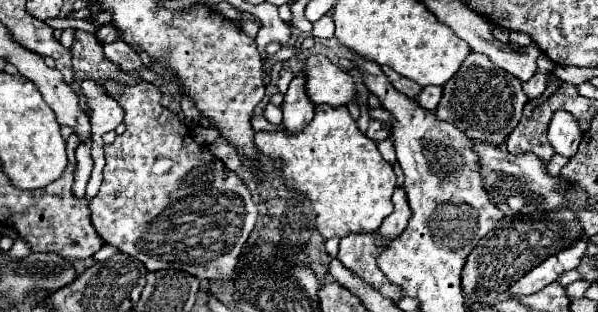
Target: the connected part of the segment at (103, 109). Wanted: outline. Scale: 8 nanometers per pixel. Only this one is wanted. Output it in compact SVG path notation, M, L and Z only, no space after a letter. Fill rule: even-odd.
M83 84L83 90L87 92L87 96L91 96L91 130L93 130L93 138L101 138L105 132L115 130L121 122L125 112L121 112L119 102L111 100L109 96L99 96L99 92L95 92L95 84Z

